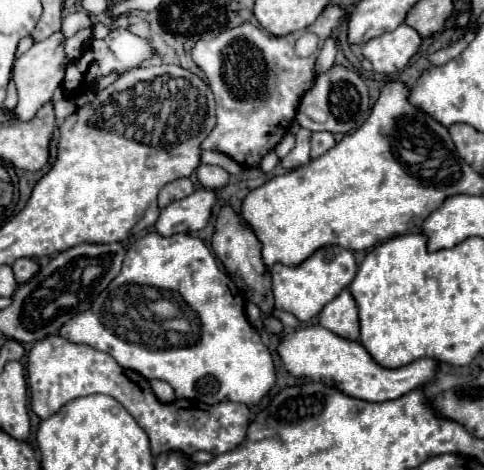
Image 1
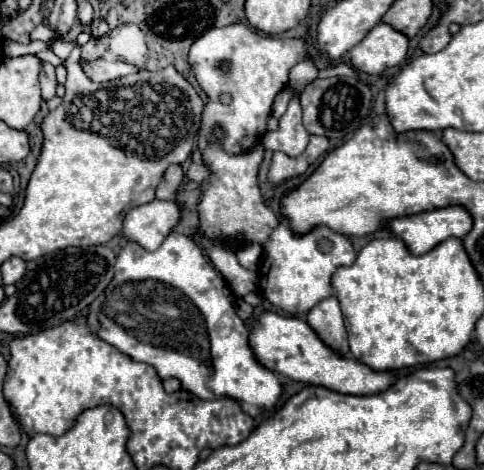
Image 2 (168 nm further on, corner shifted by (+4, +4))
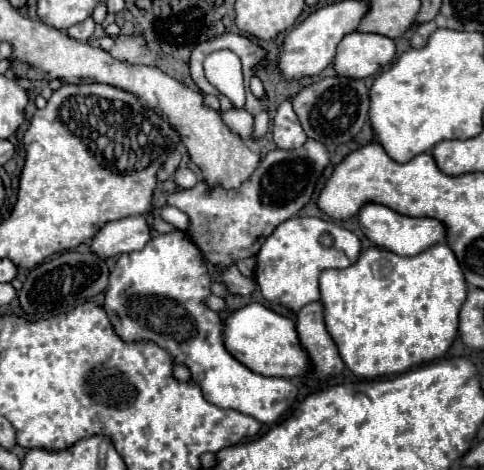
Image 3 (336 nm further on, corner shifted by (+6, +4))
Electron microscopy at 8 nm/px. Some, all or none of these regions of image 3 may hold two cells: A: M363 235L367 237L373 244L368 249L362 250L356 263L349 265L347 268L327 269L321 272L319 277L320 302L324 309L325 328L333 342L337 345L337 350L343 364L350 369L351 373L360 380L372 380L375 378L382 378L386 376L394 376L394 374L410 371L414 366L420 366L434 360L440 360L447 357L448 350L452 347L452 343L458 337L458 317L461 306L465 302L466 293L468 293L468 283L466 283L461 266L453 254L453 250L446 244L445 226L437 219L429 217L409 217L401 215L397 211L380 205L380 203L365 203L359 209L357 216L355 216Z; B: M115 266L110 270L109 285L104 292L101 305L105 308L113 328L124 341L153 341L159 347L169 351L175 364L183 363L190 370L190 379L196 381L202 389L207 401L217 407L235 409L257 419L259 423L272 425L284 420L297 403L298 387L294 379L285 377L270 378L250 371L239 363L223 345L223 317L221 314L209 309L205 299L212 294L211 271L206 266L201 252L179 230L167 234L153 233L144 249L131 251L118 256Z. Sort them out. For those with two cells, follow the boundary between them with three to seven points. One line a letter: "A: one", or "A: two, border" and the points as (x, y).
A: two, border (445, 242), (432, 244), (413, 255), (401, 255), (386, 248), (372, 246)
B: one

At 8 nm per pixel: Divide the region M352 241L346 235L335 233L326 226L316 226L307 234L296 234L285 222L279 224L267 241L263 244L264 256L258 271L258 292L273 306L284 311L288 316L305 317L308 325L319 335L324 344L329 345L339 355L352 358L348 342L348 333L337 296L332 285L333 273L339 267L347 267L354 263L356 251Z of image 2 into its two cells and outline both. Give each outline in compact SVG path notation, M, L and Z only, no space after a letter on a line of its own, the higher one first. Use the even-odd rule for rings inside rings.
M285 222L279 224L263 244L264 256L258 271L258 292L288 316L305 317L321 300L334 294L333 273L354 263L356 251L346 235L326 226L307 234L296 234Z
M335 294L317 303L306 313L305 318L324 344L329 345L339 355L352 358L341 304Z

